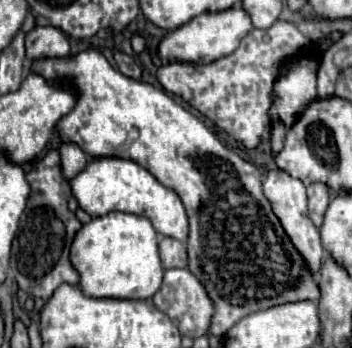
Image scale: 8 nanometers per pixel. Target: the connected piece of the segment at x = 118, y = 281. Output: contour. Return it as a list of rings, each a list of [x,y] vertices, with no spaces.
[[[110,211],[90,219],[76,233],[70,247],[70,263],[80,275],[80,289],[86,297],[148,299],[162,283],[158,235],[144,215]]]

